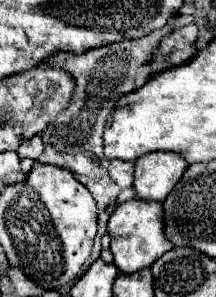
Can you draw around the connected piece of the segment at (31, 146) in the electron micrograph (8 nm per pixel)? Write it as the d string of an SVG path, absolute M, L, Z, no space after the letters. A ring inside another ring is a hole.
M36 135L36 137L28 139L28 141L22 141L16 153L18 153L20 157L30 157L30 159L38 161L38 157L42 155L42 151L44 151L44 143L40 141L40 135Z

